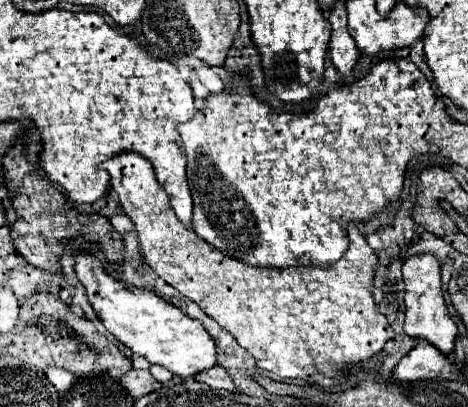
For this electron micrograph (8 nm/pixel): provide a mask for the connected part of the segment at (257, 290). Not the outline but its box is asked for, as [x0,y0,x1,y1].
[104,151,392,387]

